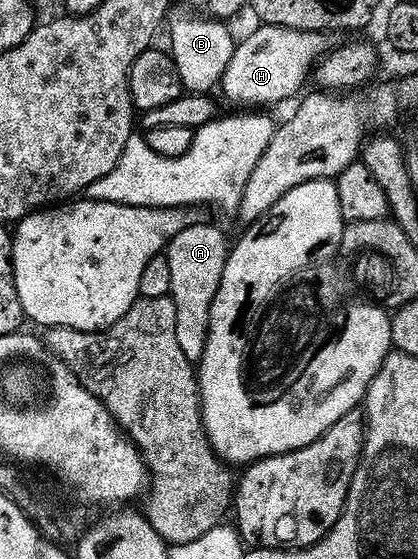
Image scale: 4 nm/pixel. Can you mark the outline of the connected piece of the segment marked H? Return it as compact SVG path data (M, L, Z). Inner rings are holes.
M261 23L257 27L248 36L237 41L232 58L218 85L219 91L222 90L225 98L234 104L272 104L292 97L303 86L305 80L308 80L318 60L334 44L331 40L333 37L327 31L292 29L268 23Z

